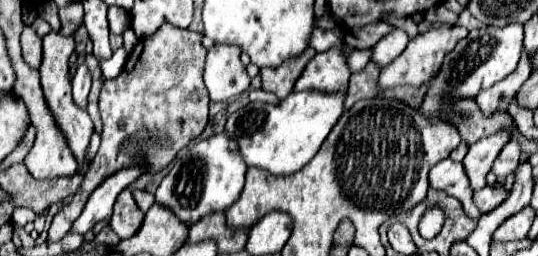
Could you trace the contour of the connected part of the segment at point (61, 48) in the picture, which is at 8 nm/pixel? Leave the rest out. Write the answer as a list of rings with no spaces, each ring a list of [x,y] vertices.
[[[47,34],[43,38],[43,64],[39,68],[41,74],[41,88],[45,94],[45,102],[57,122],[57,128],[61,130],[61,134],[65,134],[65,140],[71,148],[71,152],[75,154],[79,166],[83,170],[89,168],[87,158],[87,148],[89,148],[89,140],[91,140],[91,132],[93,132],[93,122],[89,118],[89,114],[81,108],[75,106],[73,98],[71,98],[71,76],[69,76],[69,56],[75,52],[74,36],[61,36],[61,34]]]

